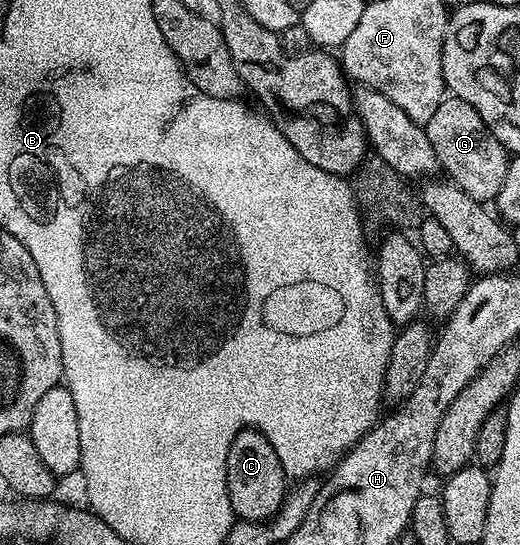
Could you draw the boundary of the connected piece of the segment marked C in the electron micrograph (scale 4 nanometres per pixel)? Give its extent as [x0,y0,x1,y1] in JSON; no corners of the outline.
[227,428,289,522]

